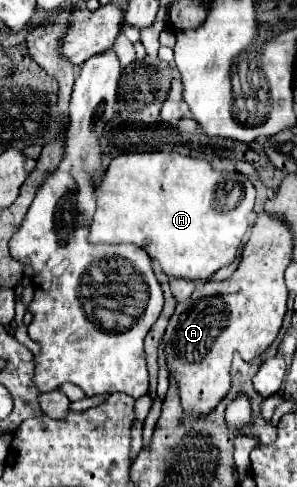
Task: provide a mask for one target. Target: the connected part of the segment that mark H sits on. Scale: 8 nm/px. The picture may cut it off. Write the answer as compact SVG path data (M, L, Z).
M134 152L134 154L120 154L116 156L110 166L106 168L102 180L94 186L94 196L96 196L96 212L94 212L94 218L92 218L92 224L90 224L90 232L88 232L88 238L92 242L132 242L140 248L146 250L146 254L158 262L158 270L164 272L166 276L170 278L186 278L186 280L192 280L192 282L198 282L198 280L208 280L214 272L218 272L222 266L230 264L234 258L236 258L236 250L238 250L238 244L246 238L248 234L248 220L252 216L252 208L254 208L254 198L256 198L256 190L254 186L250 184L250 180L246 180L246 176L242 174L232 174L230 172L218 172L214 170L208 162L204 160L196 160L196 158L190 158L190 156L182 156L178 152Z

